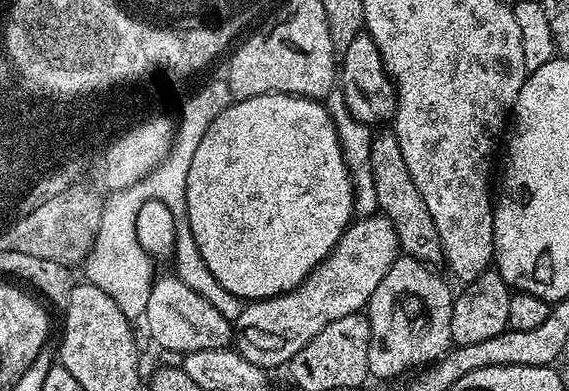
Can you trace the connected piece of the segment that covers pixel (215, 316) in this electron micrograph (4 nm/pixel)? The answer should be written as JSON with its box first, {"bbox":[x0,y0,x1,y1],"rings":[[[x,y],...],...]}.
{"bbox":[143,276,234,356],"rings":[[[175,276],[169,278],[158,277],[154,281],[151,288],[151,296],[147,296],[147,308],[143,315],[143,323],[149,329],[149,334],[162,346],[165,350],[178,350],[181,356],[202,350],[203,348],[223,348],[229,346],[231,339],[234,337],[234,327],[222,316],[219,311],[214,308],[207,300],[203,300],[203,296],[199,296],[199,292],[195,292],[191,288],[187,288],[187,284],[183,284],[183,280],[179,280]]]}

